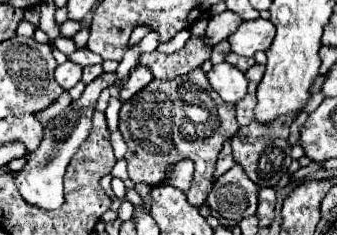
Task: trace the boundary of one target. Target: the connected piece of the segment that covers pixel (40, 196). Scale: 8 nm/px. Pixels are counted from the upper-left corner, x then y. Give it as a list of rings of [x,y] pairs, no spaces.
[[[102,73],[98,79],[94,79],[92,83],[86,85],[86,89],[84,89],[80,99],[74,99],[70,103],[68,111],[64,111],[64,117],[56,115],[54,119],[50,119],[44,125],[42,143],[36,147],[36,151],[26,153],[26,165],[16,175],[16,187],[18,187],[18,191],[24,197],[26,203],[42,207],[42,209],[60,209],[60,205],[64,203],[62,179],[64,179],[66,167],[68,167],[72,155],[76,153],[76,149],[80,147],[80,143],[90,133],[92,113],[94,113],[94,107],[96,107],[96,101],[98,101],[102,89],[110,87],[112,83],[114,83],[114,73]]]

